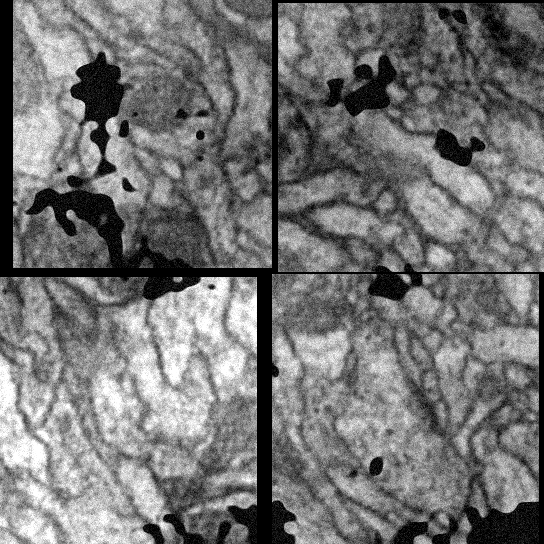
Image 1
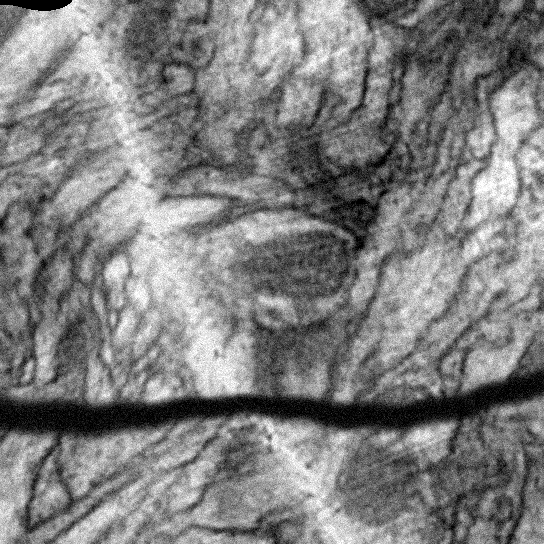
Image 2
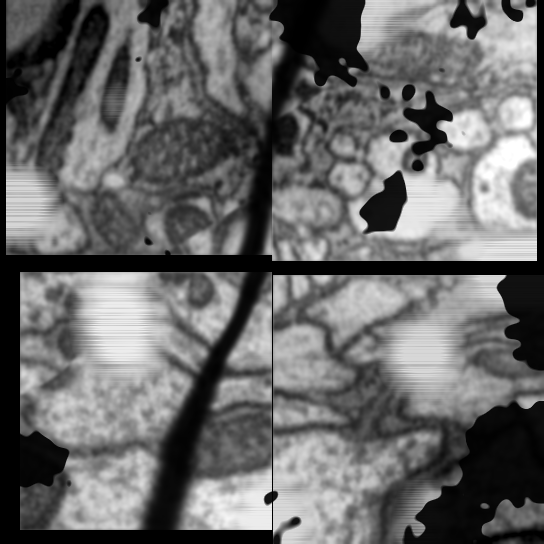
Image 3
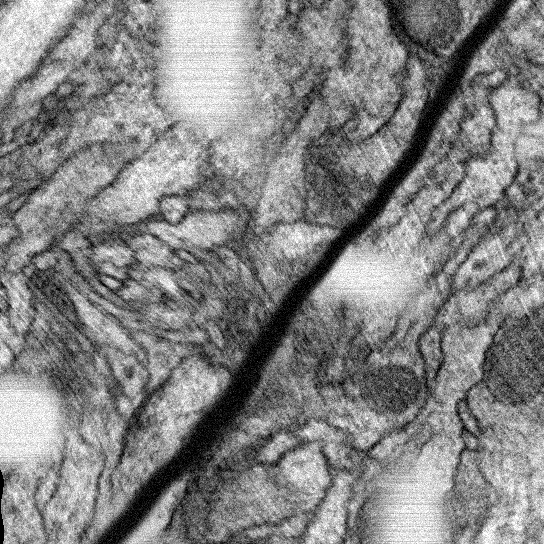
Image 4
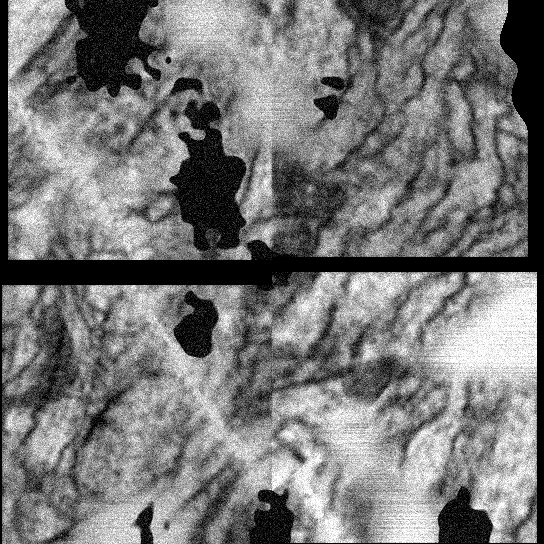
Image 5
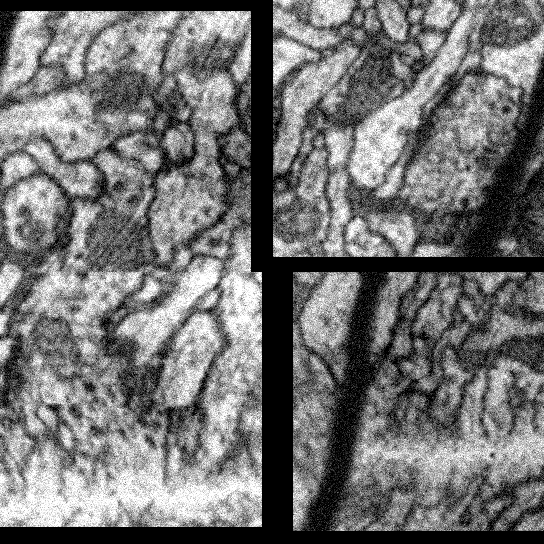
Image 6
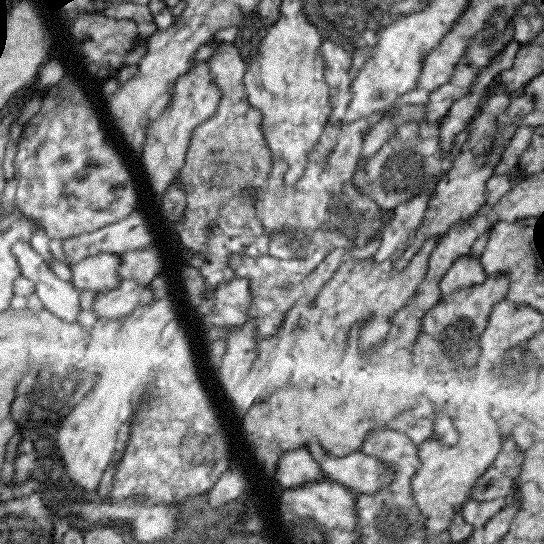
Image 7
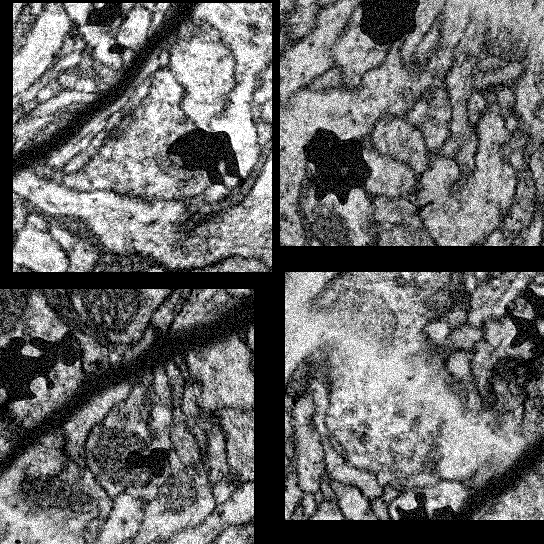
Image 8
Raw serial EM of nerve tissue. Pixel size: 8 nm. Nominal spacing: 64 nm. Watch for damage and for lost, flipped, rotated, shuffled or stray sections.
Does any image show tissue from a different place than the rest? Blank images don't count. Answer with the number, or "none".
3

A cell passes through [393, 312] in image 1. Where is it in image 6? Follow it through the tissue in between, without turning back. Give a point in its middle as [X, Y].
[431, 42]

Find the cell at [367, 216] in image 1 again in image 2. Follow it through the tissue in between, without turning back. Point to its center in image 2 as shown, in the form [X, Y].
[179, 212]

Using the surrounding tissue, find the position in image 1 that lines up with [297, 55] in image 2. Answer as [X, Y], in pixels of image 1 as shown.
[232, 323]

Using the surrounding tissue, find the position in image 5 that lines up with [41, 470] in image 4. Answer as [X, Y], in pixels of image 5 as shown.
[6, 438]

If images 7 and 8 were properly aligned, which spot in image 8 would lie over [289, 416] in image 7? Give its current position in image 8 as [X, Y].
[311, 110]

